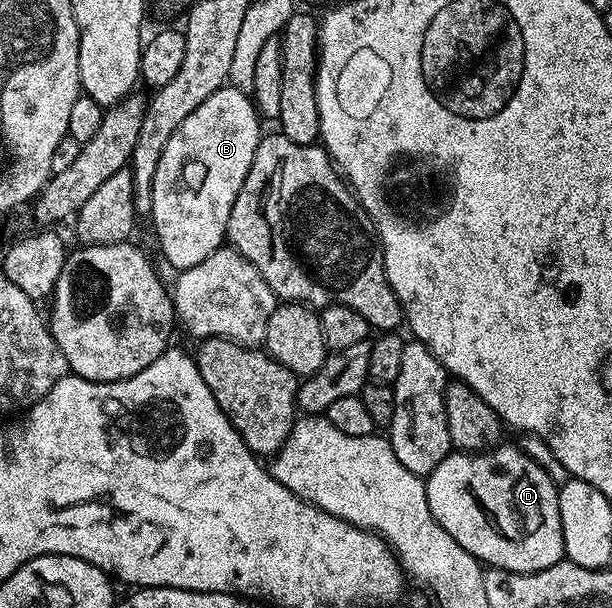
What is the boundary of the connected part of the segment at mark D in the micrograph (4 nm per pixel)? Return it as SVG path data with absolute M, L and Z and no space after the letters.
M498 444L483 453L452 452L447 454L445 460L441 460L441 464L437 464L437 468L433 468L433 472L426 475L425 478L429 512L433 512L433 520L437 520L437 524L441 524L441 528L445 532L449 532L449 536L453 536L453 540L457 540L457 544L461 544L461 548L473 555L479 563L486 564L496 570L507 570L511 574L532 574L562 562L565 558L563 525L561 524L561 512L559 511L559 486L551 479L549 472L545 472L545 468L541 468L541 464L532 460L523 450L519 449L518 445L505 445Z

